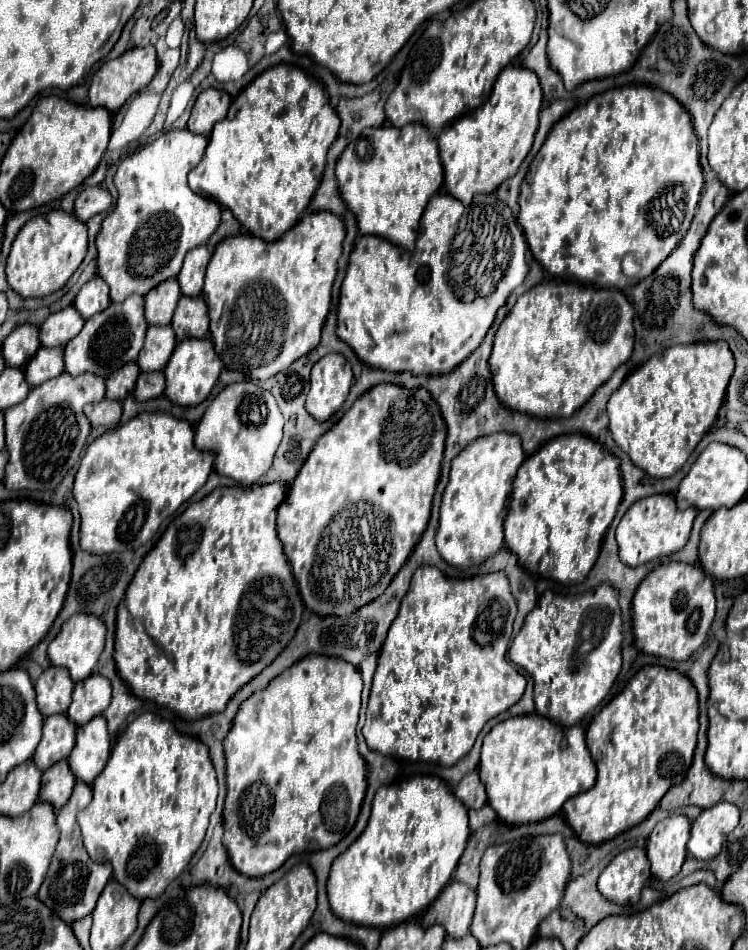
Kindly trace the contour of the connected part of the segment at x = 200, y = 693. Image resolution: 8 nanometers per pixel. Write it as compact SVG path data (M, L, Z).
M280 482L274 484L262 484L252 488L216 488L210 492L204 500L190 504L174 522L170 522L168 530L162 534L158 544L148 552L148 556L138 566L132 584L128 584L124 598L118 604L118 616L116 616L116 638L114 638L114 664L120 674L120 678L130 686L130 692L144 700L154 700L162 706L168 706L170 710L178 712L184 720L198 720L216 712L222 712L228 704L228 700L254 676L258 676L268 664L274 662L274 658L286 648L290 638L294 636L304 604L300 600L300 592L296 588L296 580L292 576L288 558L282 550L282 544L276 534L276 510L280 502L284 500L286 486Z

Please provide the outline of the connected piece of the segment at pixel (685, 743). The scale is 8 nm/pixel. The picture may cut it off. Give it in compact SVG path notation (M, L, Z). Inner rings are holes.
M646 666L634 674L626 688L594 716L586 730L588 750L598 766L598 780L588 792L574 796L562 808L576 836L580 836L586 844L602 844L640 824L672 786L682 784L688 768L692 766L698 728L698 694L688 676L662 666Z

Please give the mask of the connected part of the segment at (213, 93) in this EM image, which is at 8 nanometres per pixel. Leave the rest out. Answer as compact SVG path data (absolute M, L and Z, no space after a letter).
M216 88L202 90L192 108L192 116L188 120L188 130L194 134L208 136L212 132L216 120L220 120L228 112L230 102L232 102L232 98L224 90L216 90Z

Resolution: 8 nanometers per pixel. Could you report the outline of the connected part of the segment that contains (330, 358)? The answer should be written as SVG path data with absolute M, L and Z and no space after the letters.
M326 354L312 368L306 410L318 422L328 420L346 400L352 386L352 368L342 354Z

